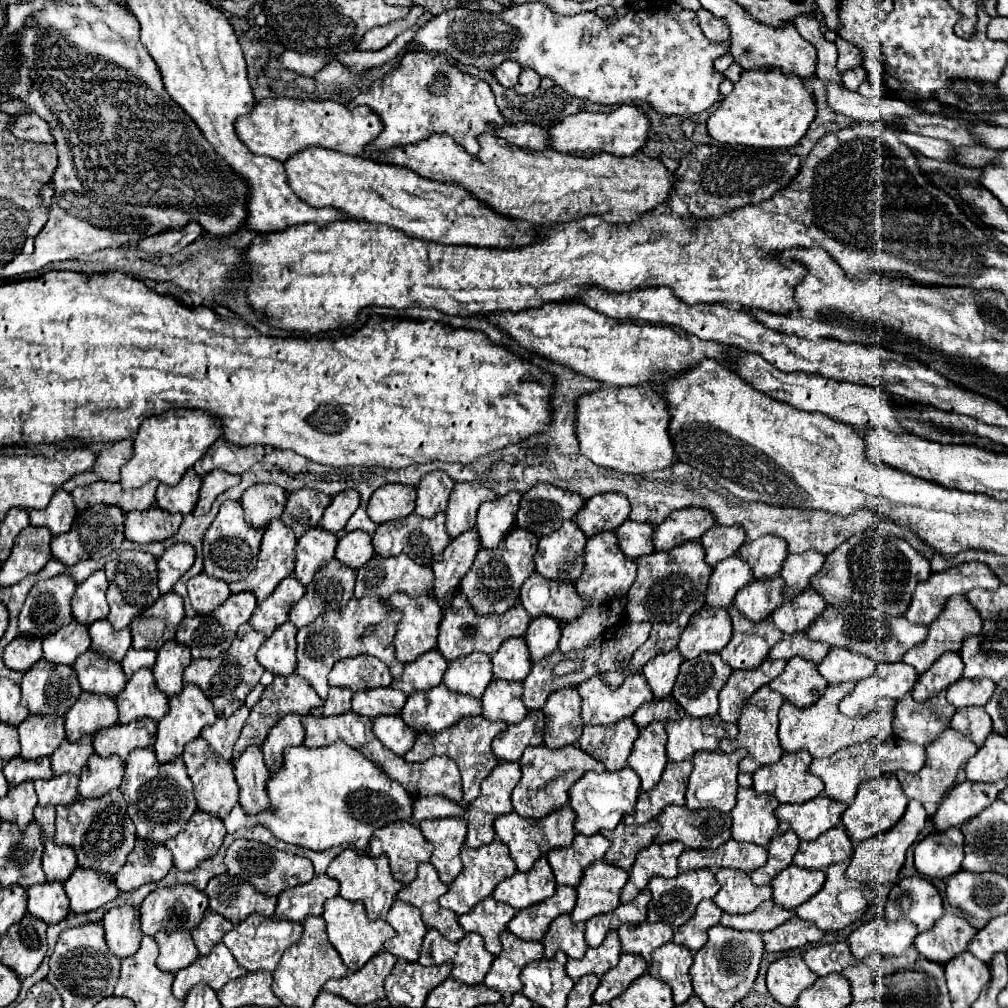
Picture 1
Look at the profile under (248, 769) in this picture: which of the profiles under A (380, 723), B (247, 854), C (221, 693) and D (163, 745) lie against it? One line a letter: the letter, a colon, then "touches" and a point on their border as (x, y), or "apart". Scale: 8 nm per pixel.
A: apart
B: apart
C: apart
D: apart

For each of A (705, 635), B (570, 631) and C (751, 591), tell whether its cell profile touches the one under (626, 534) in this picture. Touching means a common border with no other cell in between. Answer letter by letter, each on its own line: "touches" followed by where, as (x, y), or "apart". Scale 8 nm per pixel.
A: apart
B: touches (620, 547)
C: apart

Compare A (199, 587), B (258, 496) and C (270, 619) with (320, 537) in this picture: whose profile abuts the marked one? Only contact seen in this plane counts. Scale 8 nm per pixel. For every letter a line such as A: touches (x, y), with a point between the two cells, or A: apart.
A: apart
B: apart
C: touches (298, 580)

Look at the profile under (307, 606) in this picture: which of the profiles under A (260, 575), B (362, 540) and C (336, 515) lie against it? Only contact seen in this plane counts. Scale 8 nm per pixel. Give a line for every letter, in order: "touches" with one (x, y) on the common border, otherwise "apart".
A: apart
B: touches (345, 564)
C: apart

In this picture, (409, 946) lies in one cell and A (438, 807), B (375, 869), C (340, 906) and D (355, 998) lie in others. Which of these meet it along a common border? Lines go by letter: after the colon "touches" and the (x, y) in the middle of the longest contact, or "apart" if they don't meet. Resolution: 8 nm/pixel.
A: apart
B: touches (389, 909)
C: touches (392, 929)
D: touches (390, 952)

